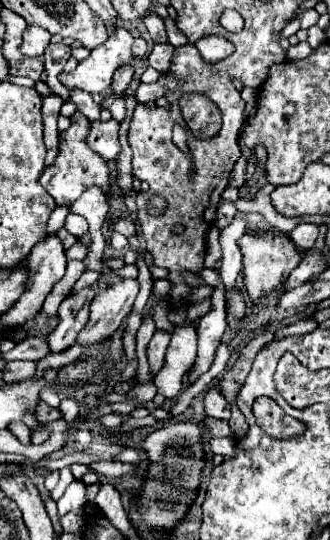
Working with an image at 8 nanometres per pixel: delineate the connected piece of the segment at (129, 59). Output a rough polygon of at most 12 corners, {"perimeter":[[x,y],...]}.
{"perimeter":[[115,26],[103,46],[59,80],[89,94],[111,86],[115,70],[135,64],[133,36]]}

